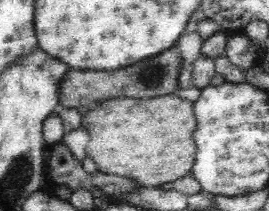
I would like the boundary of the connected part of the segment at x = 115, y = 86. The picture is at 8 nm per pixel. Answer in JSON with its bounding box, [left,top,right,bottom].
[59,46,181,107]

